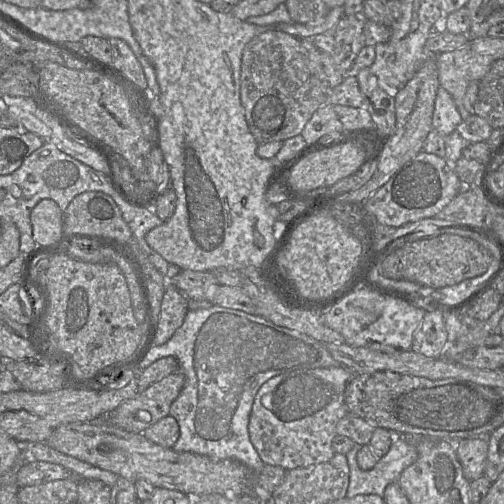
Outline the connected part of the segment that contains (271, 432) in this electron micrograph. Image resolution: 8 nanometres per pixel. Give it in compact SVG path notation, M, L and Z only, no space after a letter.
M342 366L287 371L272 377L258 390L252 405L248 432L262 461L271 466L279 466L285 470L307 468L329 461L335 455L332 442L336 433L336 425L349 415L344 400L344 392L349 381L356 374Z

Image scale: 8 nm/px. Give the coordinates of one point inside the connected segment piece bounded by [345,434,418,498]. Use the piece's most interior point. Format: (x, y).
(388, 469)

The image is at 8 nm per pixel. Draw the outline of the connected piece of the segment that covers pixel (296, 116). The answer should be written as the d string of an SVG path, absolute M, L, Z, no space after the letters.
M267 31L254 37L243 50L240 98L248 129L258 144L301 135L314 112L327 105L331 90L312 39Z

